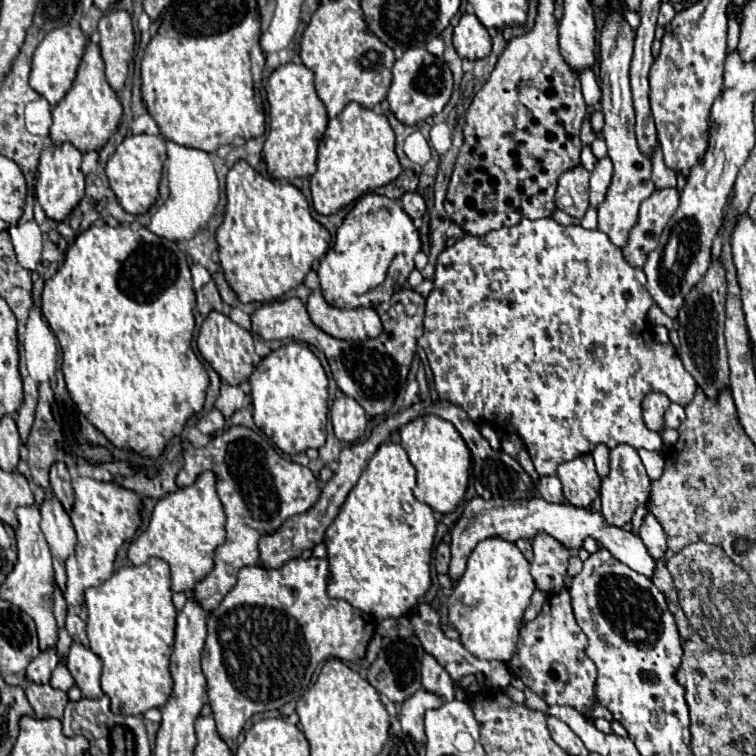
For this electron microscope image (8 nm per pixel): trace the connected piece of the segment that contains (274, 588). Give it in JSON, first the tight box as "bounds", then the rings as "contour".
{"bounds":[202,558,376,740],"contour":[[[294,558],[282,570],[266,570],[246,566],[238,574],[236,586],[224,596],[222,604],[208,614],[206,642],[202,650],[202,672],[208,682],[208,704],[216,720],[222,740],[236,740],[244,722],[258,712],[278,710],[284,704],[298,700],[310,686],[310,678],[318,662],[338,658],[344,662],[364,662],[368,642],[376,630],[374,620],[366,620],[362,612],[344,600],[328,598],[326,594],[328,560]]]}

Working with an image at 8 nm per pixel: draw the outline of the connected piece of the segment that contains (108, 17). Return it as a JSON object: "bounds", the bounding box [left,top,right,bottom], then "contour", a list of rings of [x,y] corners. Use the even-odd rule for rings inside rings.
{"bounds":[100,10,134,92],"contour":[[[110,10],[100,18],[100,54],[106,64],[106,78],[114,92],[120,92],[126,76],[128,62],[134,52],[134,30],[130,14],[124,10]]]}

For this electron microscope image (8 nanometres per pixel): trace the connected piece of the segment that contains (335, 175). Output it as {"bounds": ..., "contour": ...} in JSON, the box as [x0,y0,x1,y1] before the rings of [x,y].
{"bounds":[310,102,402,214],"contour":[[[350,102],[336,118],[330,118],[318,150],[318,170],[310,178],[312,202],[318,214],[334,214],[362,194],[396,180],[402,166],[396,156],[394,132],[384,114]]]}

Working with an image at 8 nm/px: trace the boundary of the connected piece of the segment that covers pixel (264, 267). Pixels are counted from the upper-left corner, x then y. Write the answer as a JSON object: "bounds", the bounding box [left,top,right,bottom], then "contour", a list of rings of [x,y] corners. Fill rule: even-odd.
{"bounds":[216,160,330,302],"contour":[[[240,160],[228,172],[226,196],[226,216],[222,226],[218,228],[216,238],[226,282],[232,286],[238,298],[242,302],[270,302],[300,286],[304,282],[304,276],[312,270],[312,264],[316,264],[330,246],[330,234],[320,222],[310,216],[310,206],[304,194],[288,182],[274,182],[260,176],[248,162]]]}

